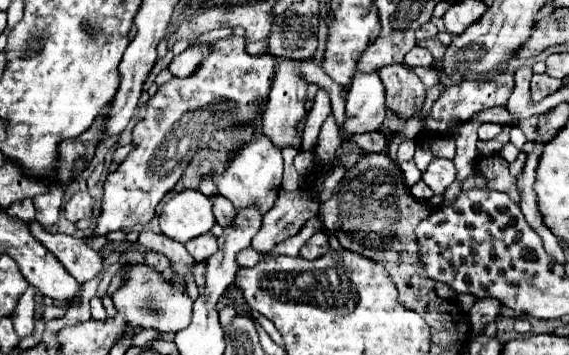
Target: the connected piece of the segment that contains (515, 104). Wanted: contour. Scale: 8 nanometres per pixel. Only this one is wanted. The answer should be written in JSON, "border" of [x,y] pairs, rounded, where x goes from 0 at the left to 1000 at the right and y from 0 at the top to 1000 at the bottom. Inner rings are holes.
{"border":[[[912,189],[905,200],[905,251],[902,251],[902,262],[895,273],[895,290],[891,290],[891,313],[902,330],[902,346],[965,313],[965,307],[947,307],[944,296],[937,296],[933,262],[930,262],[933,211],[937,211],[933,189]]]}

